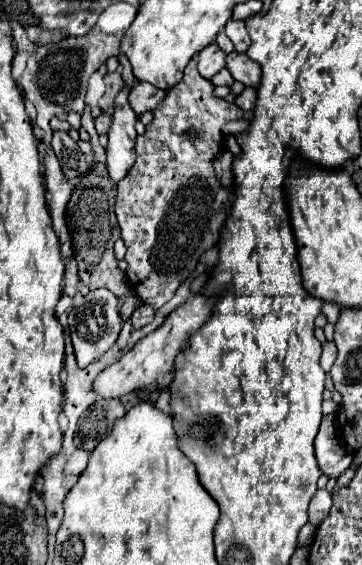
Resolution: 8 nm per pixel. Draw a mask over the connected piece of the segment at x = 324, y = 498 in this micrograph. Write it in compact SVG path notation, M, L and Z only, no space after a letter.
M326 488L318 490L314 494L314 498L312 498L312 502L310 502L310 510L308 510L310 522L318 526L328 516L330 508L332 508L332 496L330 496L330 492Z

